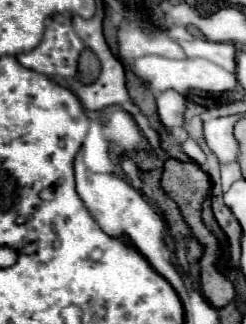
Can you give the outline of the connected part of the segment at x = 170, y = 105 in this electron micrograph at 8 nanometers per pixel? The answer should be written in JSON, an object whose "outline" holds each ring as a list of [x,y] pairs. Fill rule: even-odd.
{"outline":[[[165,90],[157,96],[157,114],[165,128],[179,128],[183,126],[183,112],[185,112],[185,96],[175,90]]]}

